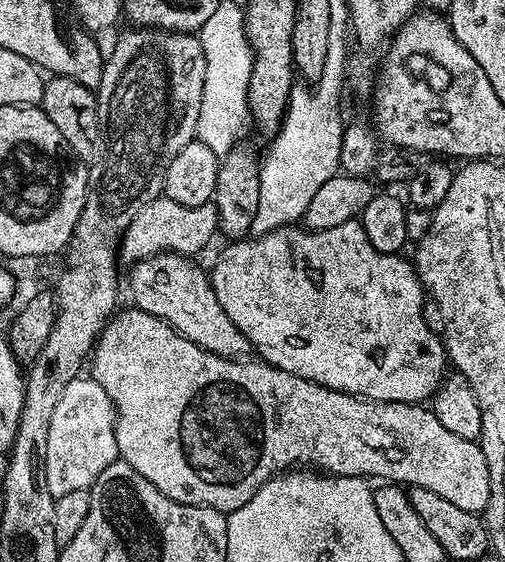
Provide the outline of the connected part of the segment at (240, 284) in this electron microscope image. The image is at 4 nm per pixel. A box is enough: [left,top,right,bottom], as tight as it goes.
[209,219,449,405]

